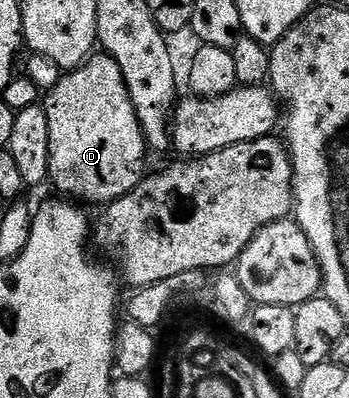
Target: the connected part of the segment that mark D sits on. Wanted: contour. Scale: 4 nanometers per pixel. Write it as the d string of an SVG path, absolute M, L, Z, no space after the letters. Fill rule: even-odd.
M94 52L82 65L63 73L59 82L45 95L44 109L48 116L50 141L49 181L54 182L55 188L62 193L59 195L82 204L109 204L142 183L148 170L145 162L146 154L148 155L146 137L136 116L136 108L132 108L132 96L128 96L124 72L120 72L120 64L116 64L116 60L112 60L109 54Z

